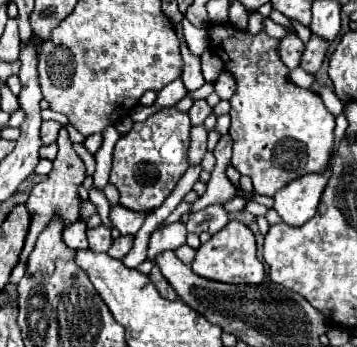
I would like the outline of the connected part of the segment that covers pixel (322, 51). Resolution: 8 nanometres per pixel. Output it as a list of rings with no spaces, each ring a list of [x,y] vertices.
[[[313,34],[311,40],[305,46],[305,52],[301,56],[301,64],[299,66],[305,72],[309,72],[311,76],[315,76],[317,70],[321,68],[323,60],[325,60],[325,54],[327,54],[327,42],[323,42],[323,38],[315,38],[315,34]]]

